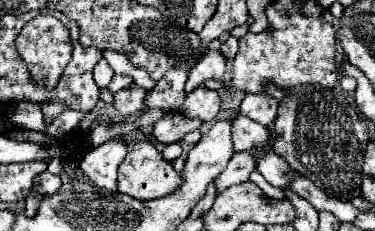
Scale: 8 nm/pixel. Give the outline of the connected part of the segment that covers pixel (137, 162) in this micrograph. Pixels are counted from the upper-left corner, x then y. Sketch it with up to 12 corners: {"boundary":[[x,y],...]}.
{"boundary":[[140,129],[120,135],[128,153],[118,191],[140,201],[182,185]]}

